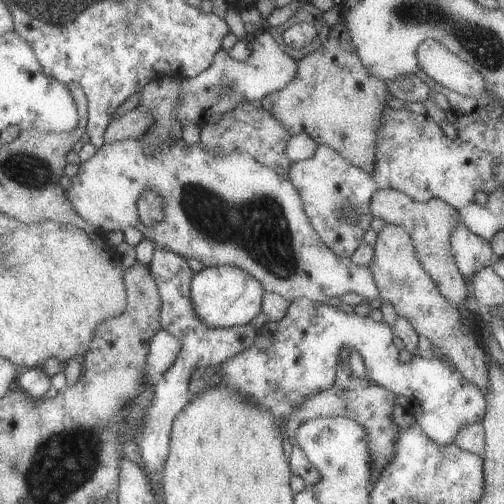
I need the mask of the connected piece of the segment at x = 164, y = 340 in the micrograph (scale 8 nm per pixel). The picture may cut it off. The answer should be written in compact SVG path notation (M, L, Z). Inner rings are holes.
M159 329L151 337L149 352L145 358L147 384L159 378L173 364L177 352L179 352L179 340L175 340L175 337L167 334L165 330Z

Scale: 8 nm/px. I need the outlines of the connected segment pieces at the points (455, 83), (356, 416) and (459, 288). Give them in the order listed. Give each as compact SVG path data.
M420 41L415 49L417 65L435 82L457 94L479 100L485 96L485 80L462 58L455 56L438 41Z
M337 361L335 367L335 379L333 384L329 388L317 392L315 396L311 398L305 398L301 404L297 404L293 410L291 410L291 416L289 420L281 425L283 436L287 446L287 459L288 465L293 475L299 475L303 480L304 484L317 484L319 482L319 472L317 468L313 466L307 460L303 450L299 448L297 440L295 440L295 433L299 424L303 424L307 419L312 417L349 417L351 420L355 420L357 424L361 425L361 428L365 430L367 434L367 446L369 446L370 466L381 471L381 468L385 464L389 464L389 460L393 458L395 450L395 434L397 434L398 428L395 426L391 418L391 410L394 405L394 394L381 388L378 384L371 382L366 376L363 378L357 378L351 372L349 365L341 364Z
M381 188L376 189L371 194L369 212L385 223L403 228L411 238L411 244L419 264L431 277L433 284L436 284L439 294L447 302L451 302L454 307L464 306L465 300L469 296L469 286L457 266L455 266L455 259L449 242L451 230L460 223L458 210L439 198L433 197L425 202L415 202L399 190Z

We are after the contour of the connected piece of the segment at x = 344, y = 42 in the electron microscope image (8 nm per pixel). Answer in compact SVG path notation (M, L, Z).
M343 20L330 25L327 42L296 64L293 78L260 100L262 109L279 120L290 135L305 134L316 145L333 148L350 165L369 173L374 164L375 131L383 120L385 102L390 96L386 81L367 74Z

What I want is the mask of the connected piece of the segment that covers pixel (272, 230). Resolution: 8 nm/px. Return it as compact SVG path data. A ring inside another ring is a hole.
M141 135L135 140L125 138L111 144L104 142L87 162L78 164L77 173L70 179L69 188L64 192L67 200L85 222L103 234L135 226L135 230L152 241L155 247L170 250L185 260L193 258L205 267L229 265L241 268L263 286L265 293L275 293L289 303L300 298L323 303L326 298L339 298L347 292L353 292L367 302L379 298L368 266L359 266L347 257L337 256L319 240L303 212L299 193L289 179L243 152L215 156L203 150L199 143L188 145L185 142L151 146ZM145 190L155 190L163 200L163 218L151 228L141 224L136 207L139 194Z

